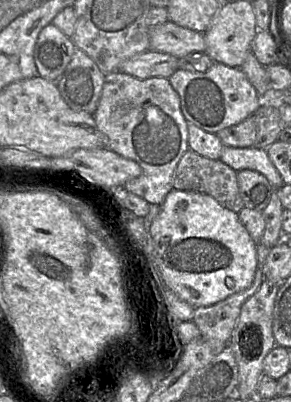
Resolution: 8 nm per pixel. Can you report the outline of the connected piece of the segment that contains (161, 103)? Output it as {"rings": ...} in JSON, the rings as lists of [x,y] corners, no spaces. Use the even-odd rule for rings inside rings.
{"rings":[[[120,71],[106,73],[98,106],[92,115],[98,130],[107,139],[105,148],[135,161],[142,169],[141,175],[125,183],[123,188],[149,204],[161,205],[167,194],[174,189],[177,164],[189,149],[188,122],[181,111],[180,97],[169,80],[163,77],[140,79]]]}

